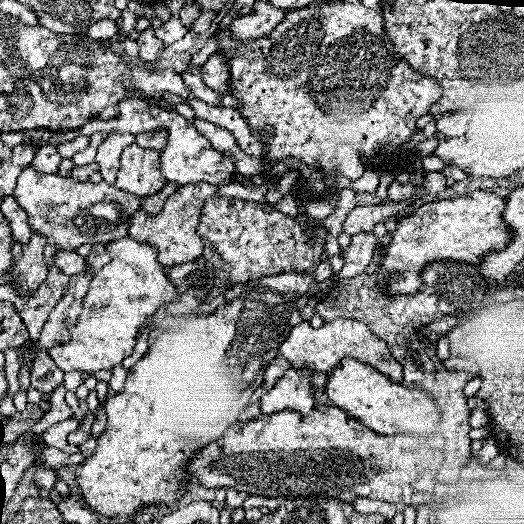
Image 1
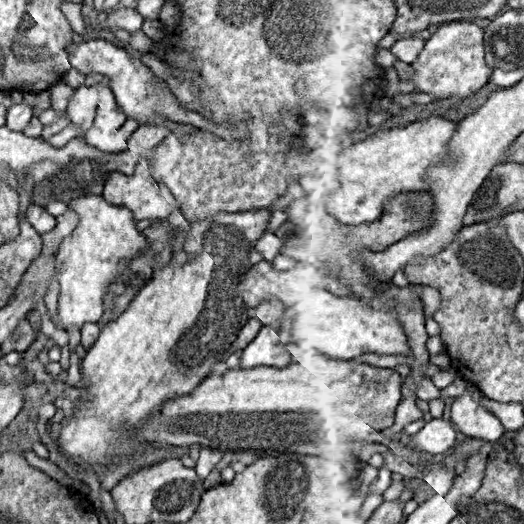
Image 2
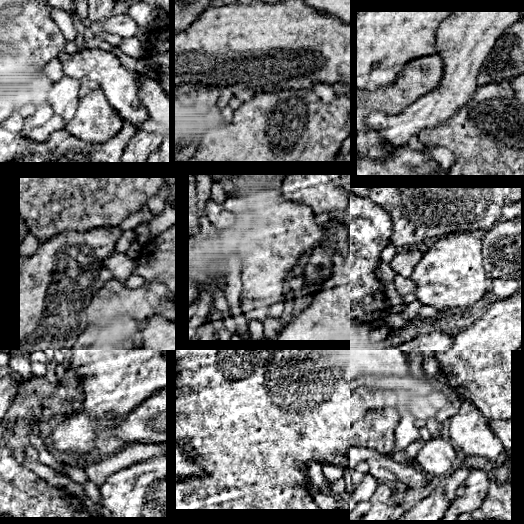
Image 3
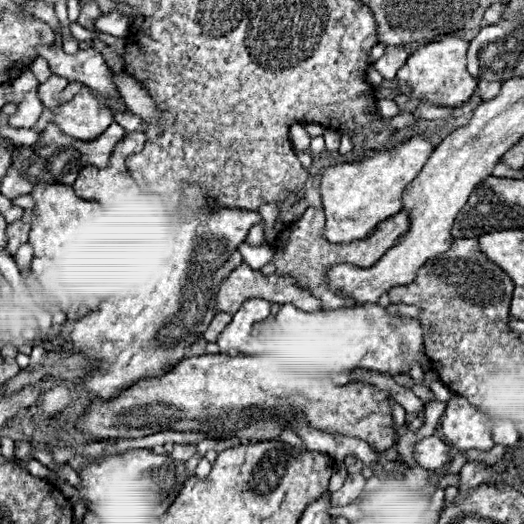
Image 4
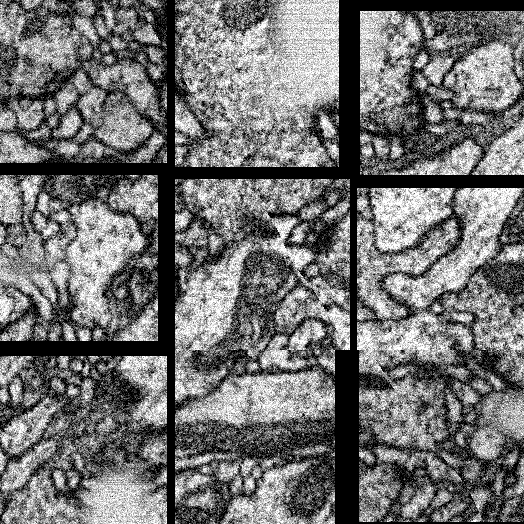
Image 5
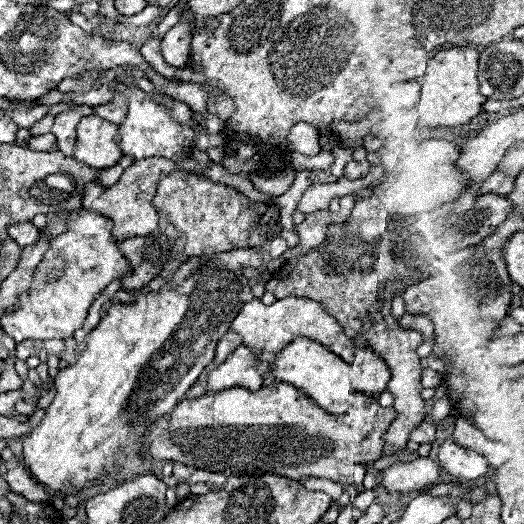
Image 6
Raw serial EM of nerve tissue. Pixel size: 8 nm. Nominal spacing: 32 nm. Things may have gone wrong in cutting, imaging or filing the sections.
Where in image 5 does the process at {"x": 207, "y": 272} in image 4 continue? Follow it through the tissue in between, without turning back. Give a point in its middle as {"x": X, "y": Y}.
{"x": 224, "y": 319}

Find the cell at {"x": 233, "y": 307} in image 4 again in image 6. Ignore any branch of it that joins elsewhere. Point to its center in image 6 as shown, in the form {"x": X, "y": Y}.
{"x": 263, "y": 329}

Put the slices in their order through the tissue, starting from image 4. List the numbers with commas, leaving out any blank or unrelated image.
4, 5, 3, 2, 1, 6

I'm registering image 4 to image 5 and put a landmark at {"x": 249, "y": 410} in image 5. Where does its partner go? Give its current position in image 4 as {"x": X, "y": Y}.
{"x": 205, "y": 392}

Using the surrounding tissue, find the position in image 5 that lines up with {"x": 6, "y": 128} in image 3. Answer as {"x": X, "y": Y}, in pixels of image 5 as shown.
{"x": 35, "y": 140}

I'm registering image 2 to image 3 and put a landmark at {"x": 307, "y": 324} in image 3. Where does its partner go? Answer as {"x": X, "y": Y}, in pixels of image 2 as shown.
{"x": 125, "y": 329}

